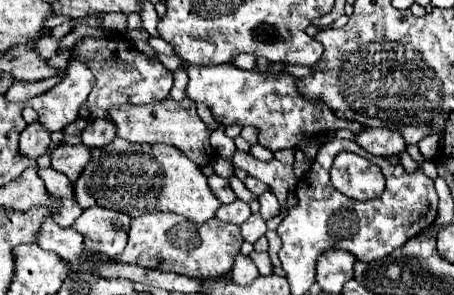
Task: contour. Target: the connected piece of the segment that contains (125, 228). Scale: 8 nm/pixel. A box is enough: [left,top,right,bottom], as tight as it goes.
[72,207,132,257]

